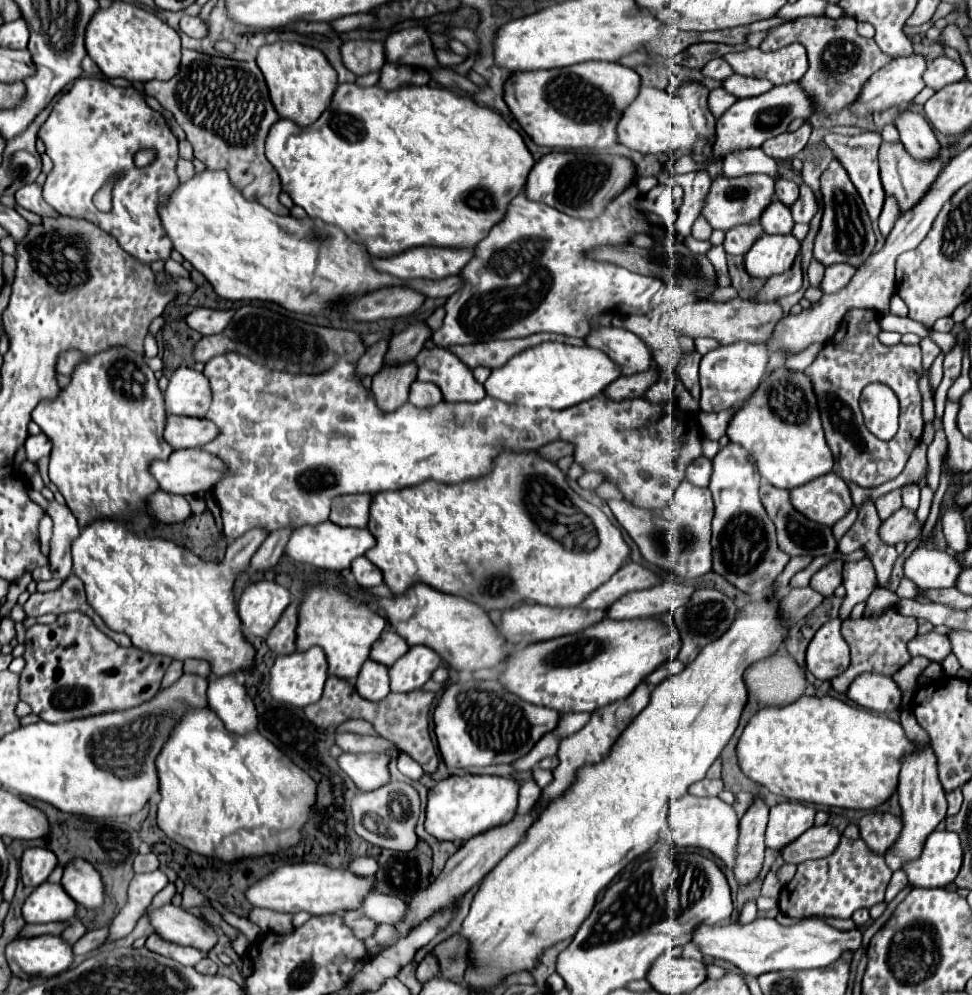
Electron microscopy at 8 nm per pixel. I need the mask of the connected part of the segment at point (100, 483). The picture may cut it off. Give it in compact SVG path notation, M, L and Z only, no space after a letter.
M109 347L97 355L83 355L71 373L69 385L63 387L55 399L43 399L31 417L53 443L49 479L65 497L67 507L75 513L81 529L95 519L125 519L133 515L147 495L159 489L157 481L149 475L149 463L153 459L167 459L173 449L163 441L163 393L143 355L133 353L127 347Z

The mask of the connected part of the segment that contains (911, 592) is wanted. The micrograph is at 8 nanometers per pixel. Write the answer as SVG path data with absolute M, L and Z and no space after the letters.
M901 579L897 589L899 599L915 599L917 597L917 585L911 583L911 579Z

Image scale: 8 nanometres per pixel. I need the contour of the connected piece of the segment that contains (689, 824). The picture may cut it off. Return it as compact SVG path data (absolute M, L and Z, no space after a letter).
M685 795L669 805L669 839L677 847L697 847L719 857L727 869L733 871L739 839L739 819L731 805L723 803L719 797L693 797Z

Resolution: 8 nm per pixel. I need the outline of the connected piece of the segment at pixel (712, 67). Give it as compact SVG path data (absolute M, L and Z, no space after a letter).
M713 59L713 61L709 61L709 63L701 69L701 73L703 73L703 77L721 81L721 79L733 75L733 69L729 67L729 63L725 63L725 59Z

